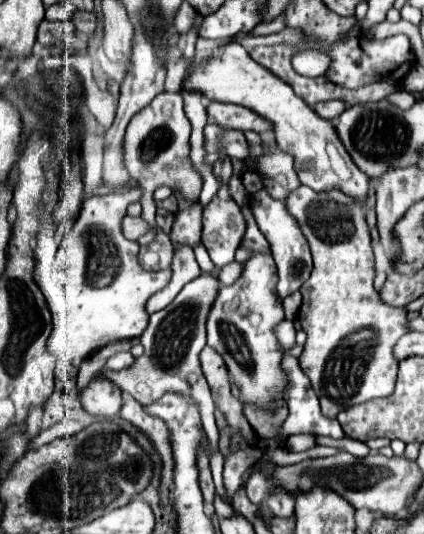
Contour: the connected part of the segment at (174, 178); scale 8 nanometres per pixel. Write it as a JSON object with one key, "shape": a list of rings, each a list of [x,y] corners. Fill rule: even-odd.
{"shape":[[[161,92],[149,106],[145,106],[131,124],[127,126],[125,134],[125,166],[129,174],[139,182],[139,186],[145,190],[141,198],[143,214],[141,218],[149,224],[149,232],[143,234],[137,242],[141,246],[147,246],[155,240],[155,204],[153,204],[153,192],[159,186],[179,186],[187,198],[197,198],[201,192],[201,176],[193,168],[189,160],[189,134],[191,134],[191,122],[185,116],[183,110],[183,96],[179,92]]]}

